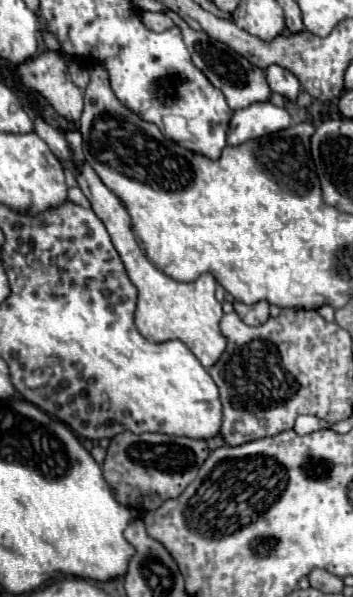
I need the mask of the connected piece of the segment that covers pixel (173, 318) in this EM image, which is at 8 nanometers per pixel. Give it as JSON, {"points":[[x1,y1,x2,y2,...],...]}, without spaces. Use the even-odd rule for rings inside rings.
{"points":[[78,131,66,133,66,139,72,145,76,159,82,163,82,171,78,177,80,189,92,203,94,213,104,221,108,233,112,235,114,247,124,261,128,277,138,289,138,307,136,307,134,321,136,321,140,335,154,343,178,339,200,359,200,363,206,369,210,369,226,349,226,337,220,333,220,319,224,313,222,313,222,303,214,295,216,293,214,277,204,273,200,279,196,279,192,283,180,283,180,281,174,281,168,275,164,275,160,269,156,269,148,261,148,257,142,253,134,233,130,231,130,215,118,203,118,197,100,181,100,177,94,173,94,169,88,163,84,163,84,157,80,153,80,149,82,149,80,133]]}

